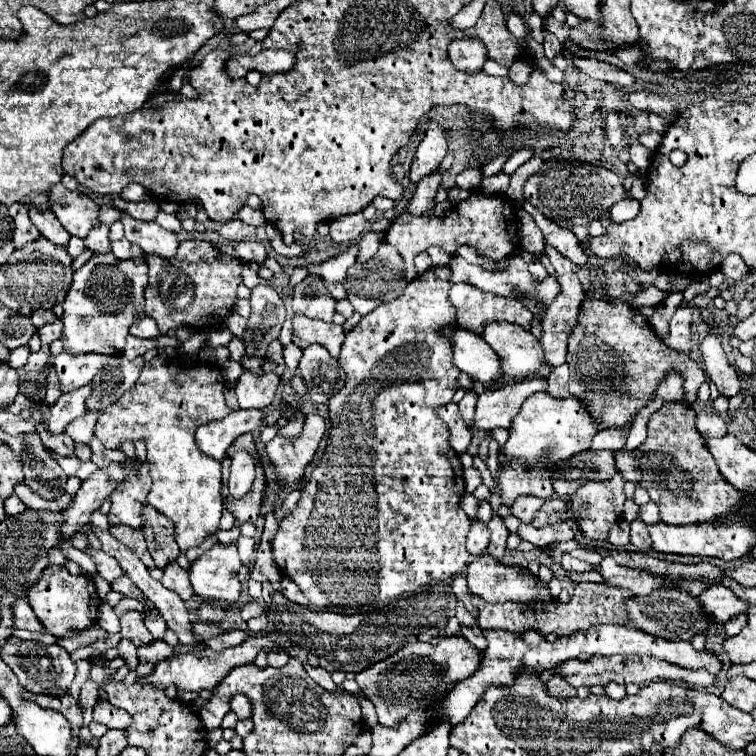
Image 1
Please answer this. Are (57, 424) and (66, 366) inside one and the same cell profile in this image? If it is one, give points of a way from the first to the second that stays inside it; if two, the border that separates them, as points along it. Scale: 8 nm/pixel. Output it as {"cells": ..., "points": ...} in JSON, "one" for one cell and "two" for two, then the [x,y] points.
{"cells":"two","points":[[61,394],[67,394],[73,392],[74,390],[77,390],[78,388],[81,388],[82,386],[91,385]]}

